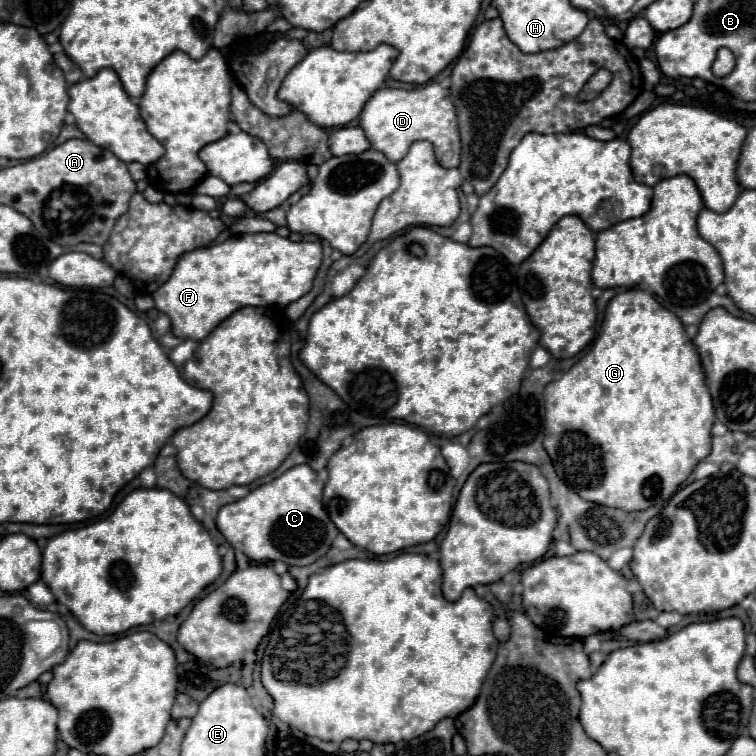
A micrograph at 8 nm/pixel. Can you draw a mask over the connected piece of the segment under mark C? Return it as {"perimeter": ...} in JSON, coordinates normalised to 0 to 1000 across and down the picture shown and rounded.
{"perimeter":[[[406,616],[382,619],[356,640],[332,648],[324,659],[300,667],[287,680],[287,698],[298,714],[324,730],[335,743],[372,741],[382,749],[409,749],[433,733],[438,717],[448,706],[422,661],[427,638]]]}

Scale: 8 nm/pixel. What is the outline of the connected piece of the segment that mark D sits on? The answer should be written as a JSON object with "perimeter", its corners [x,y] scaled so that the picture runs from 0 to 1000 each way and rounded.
{"perimeter":[[[567,108],[560,116],[549,119],[525,119],[525,116],[504,116],[499,119],[483,138],[475,153],[475,169],[483,175],[493,198],[507,201],[512,212],[520,217],[528,214],[544,188],[565,185],[573,190],[575,206],[586,222],[602,222],[610,206],[610,185],[604,169],[602,143],[594,132],[594,119],[581,108]]]}

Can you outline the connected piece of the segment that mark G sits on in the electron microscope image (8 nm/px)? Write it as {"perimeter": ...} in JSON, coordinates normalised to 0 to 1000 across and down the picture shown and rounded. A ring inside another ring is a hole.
{"perimeter":[[[847,381],[829,382],[821,389],[816,389],[813,394],[808,394],[808,399],[803,402],[803,410],[800,410],[795,439],[784,450],[776,468],[753,492],[747,492],[739,503],[726,505],[721,511],[721,595],[724,595],[726,606],[731,608],[731,614],[737,616],[737,627],[771,661],[808,669],[808,672],[821,672],[829,677],[853,675],[853,672],[864,669],[866,664],[882,664],[896,651],[896,646],[909,635],[909,630],[922,616],[922,611],[938,601],[943,556],[946,556],[943,532],[940,532],[938,513],[933,508],[933,497],[927,489],[927,476],[925,476],[925,468],[919,463],[919,455],[906,442],[901,423],[890,413],[877,407],[858,386]]]}

